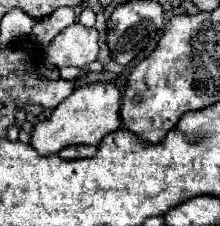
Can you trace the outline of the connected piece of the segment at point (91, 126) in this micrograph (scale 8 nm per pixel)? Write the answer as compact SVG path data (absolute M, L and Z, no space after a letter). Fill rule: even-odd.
M94 82L76 88L54 112L34 126L34 134L30 144L40 154L56 154L60 148L70 144L94 144L98 146L106 134L112 134L122 128L120 120L122 108L122 92L114 82Z

